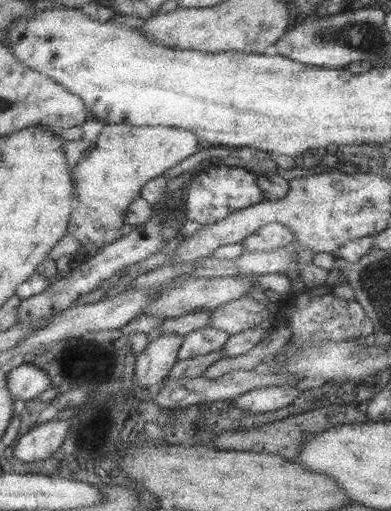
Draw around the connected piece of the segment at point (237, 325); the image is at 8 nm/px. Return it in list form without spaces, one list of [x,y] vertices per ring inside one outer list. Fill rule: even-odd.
[[[249,298],[234,300],[215,308],[212,315],[210,326],[224,329],[232,335],[252,329],[263,320],[269,319],[265,307]]]

